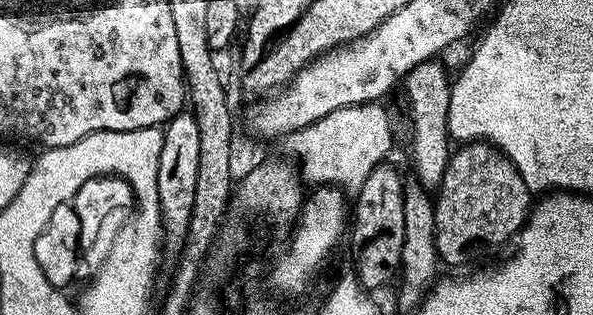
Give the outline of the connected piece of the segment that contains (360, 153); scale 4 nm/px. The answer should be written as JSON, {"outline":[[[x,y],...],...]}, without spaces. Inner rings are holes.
{"outline":[[[365,102],[340,108],[306,128],[289,133],[283,139],[283,145],[290,158],[299,159],[302,180],[315,187],[360,190],[371,171],[388,158],[386,156],[393,147],[391,123],[383,106],[378,102]]]}

